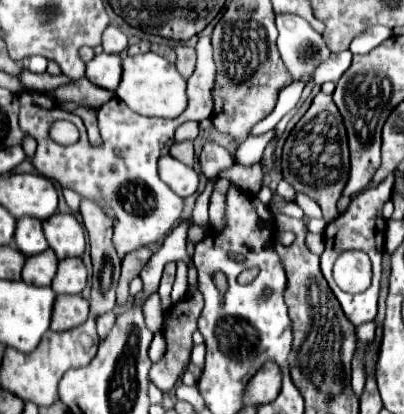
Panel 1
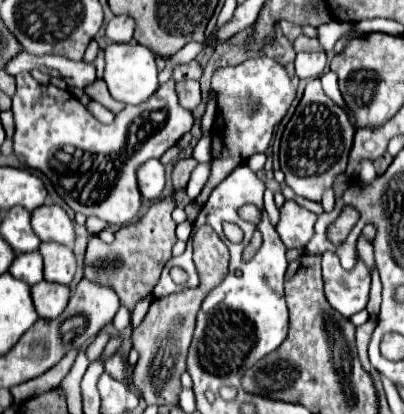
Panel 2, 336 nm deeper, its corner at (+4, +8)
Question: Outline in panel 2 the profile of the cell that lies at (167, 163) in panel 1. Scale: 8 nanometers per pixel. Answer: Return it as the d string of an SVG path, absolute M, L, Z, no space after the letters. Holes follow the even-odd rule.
M147 160L137 168L139 192L145 200L155 200L161 196L165 186L165 168L159 160Z

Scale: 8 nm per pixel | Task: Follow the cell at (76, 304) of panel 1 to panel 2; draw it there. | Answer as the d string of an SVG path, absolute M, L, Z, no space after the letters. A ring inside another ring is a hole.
M43 280L31 286L31 298L33 298L35 310L41 318L47 318L47 320L61 316L61 312L69 302L69 296L71 296L71 290L63 284L53 284Z

